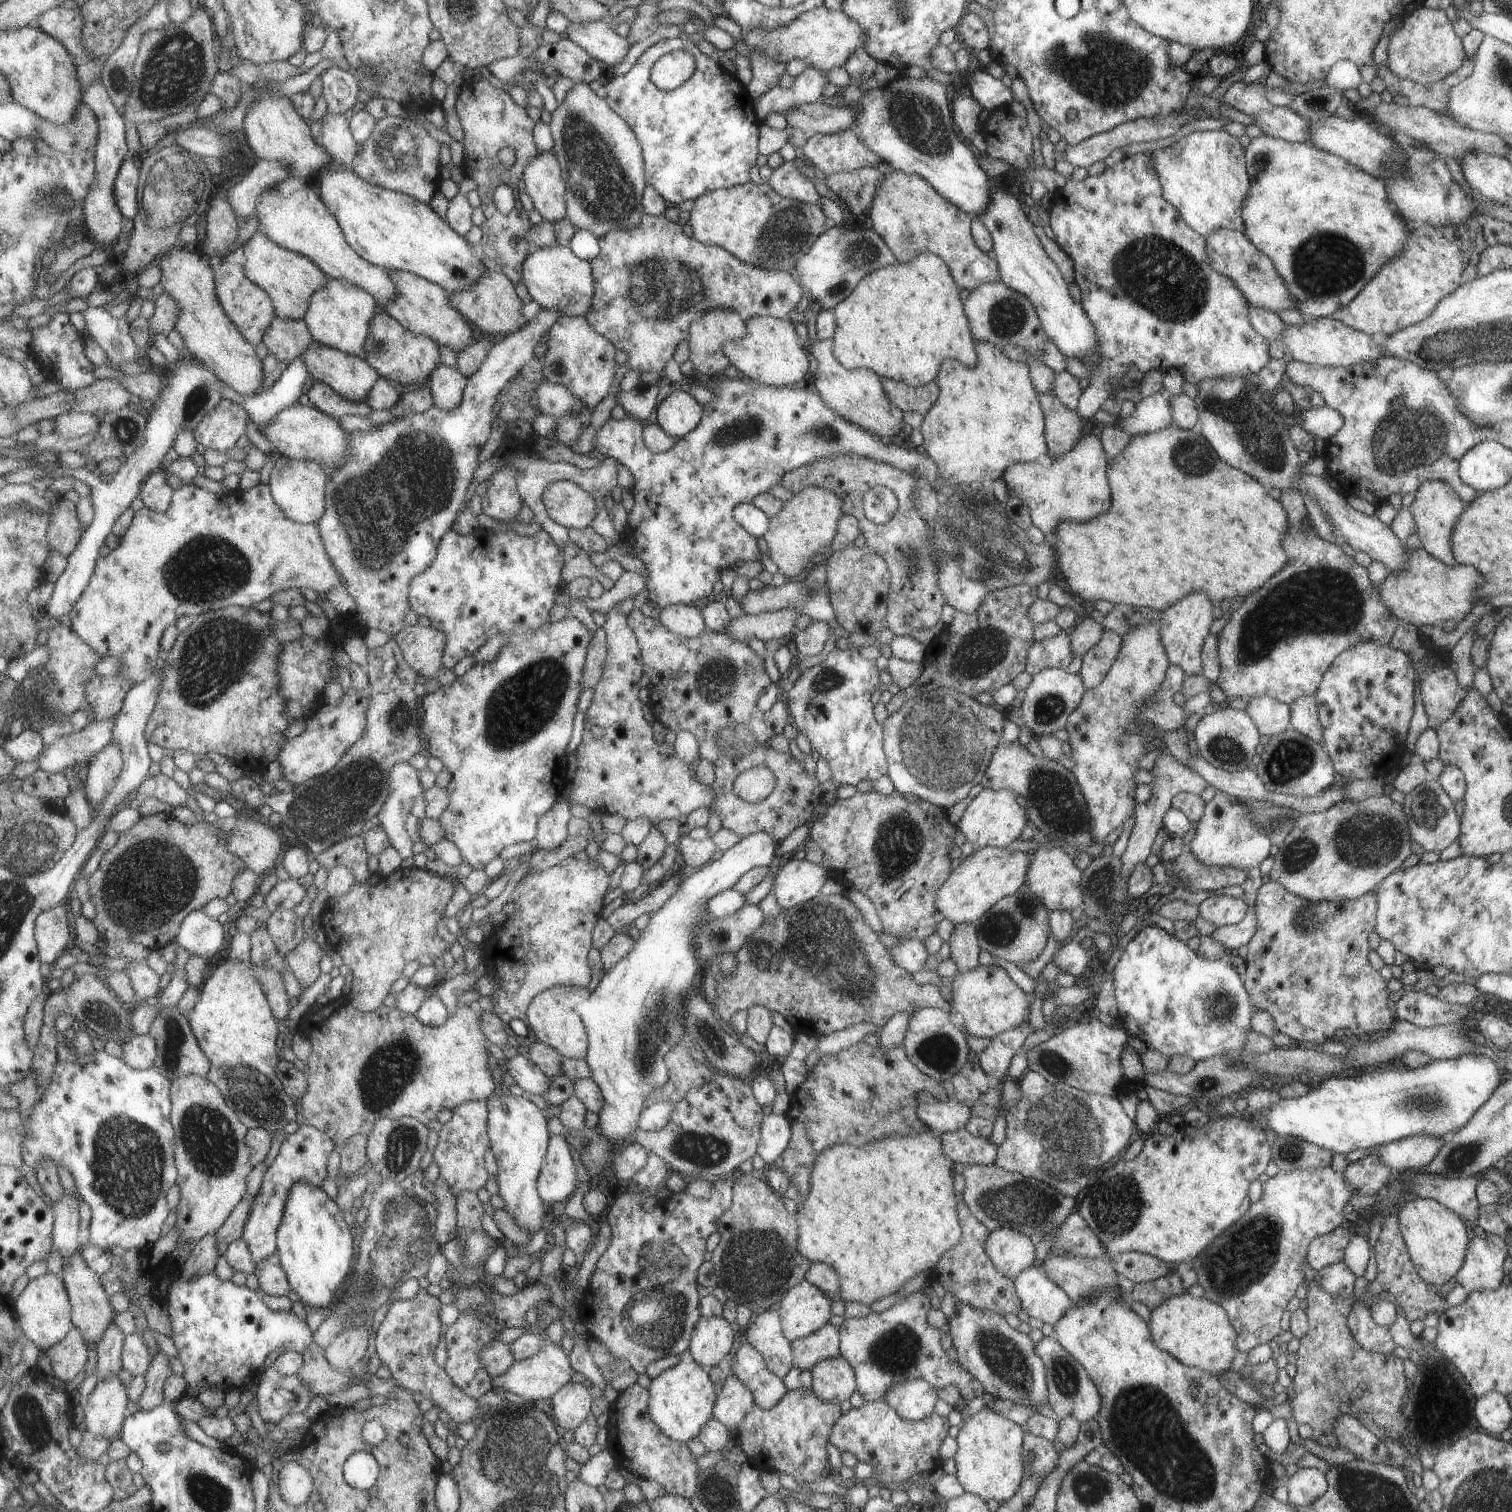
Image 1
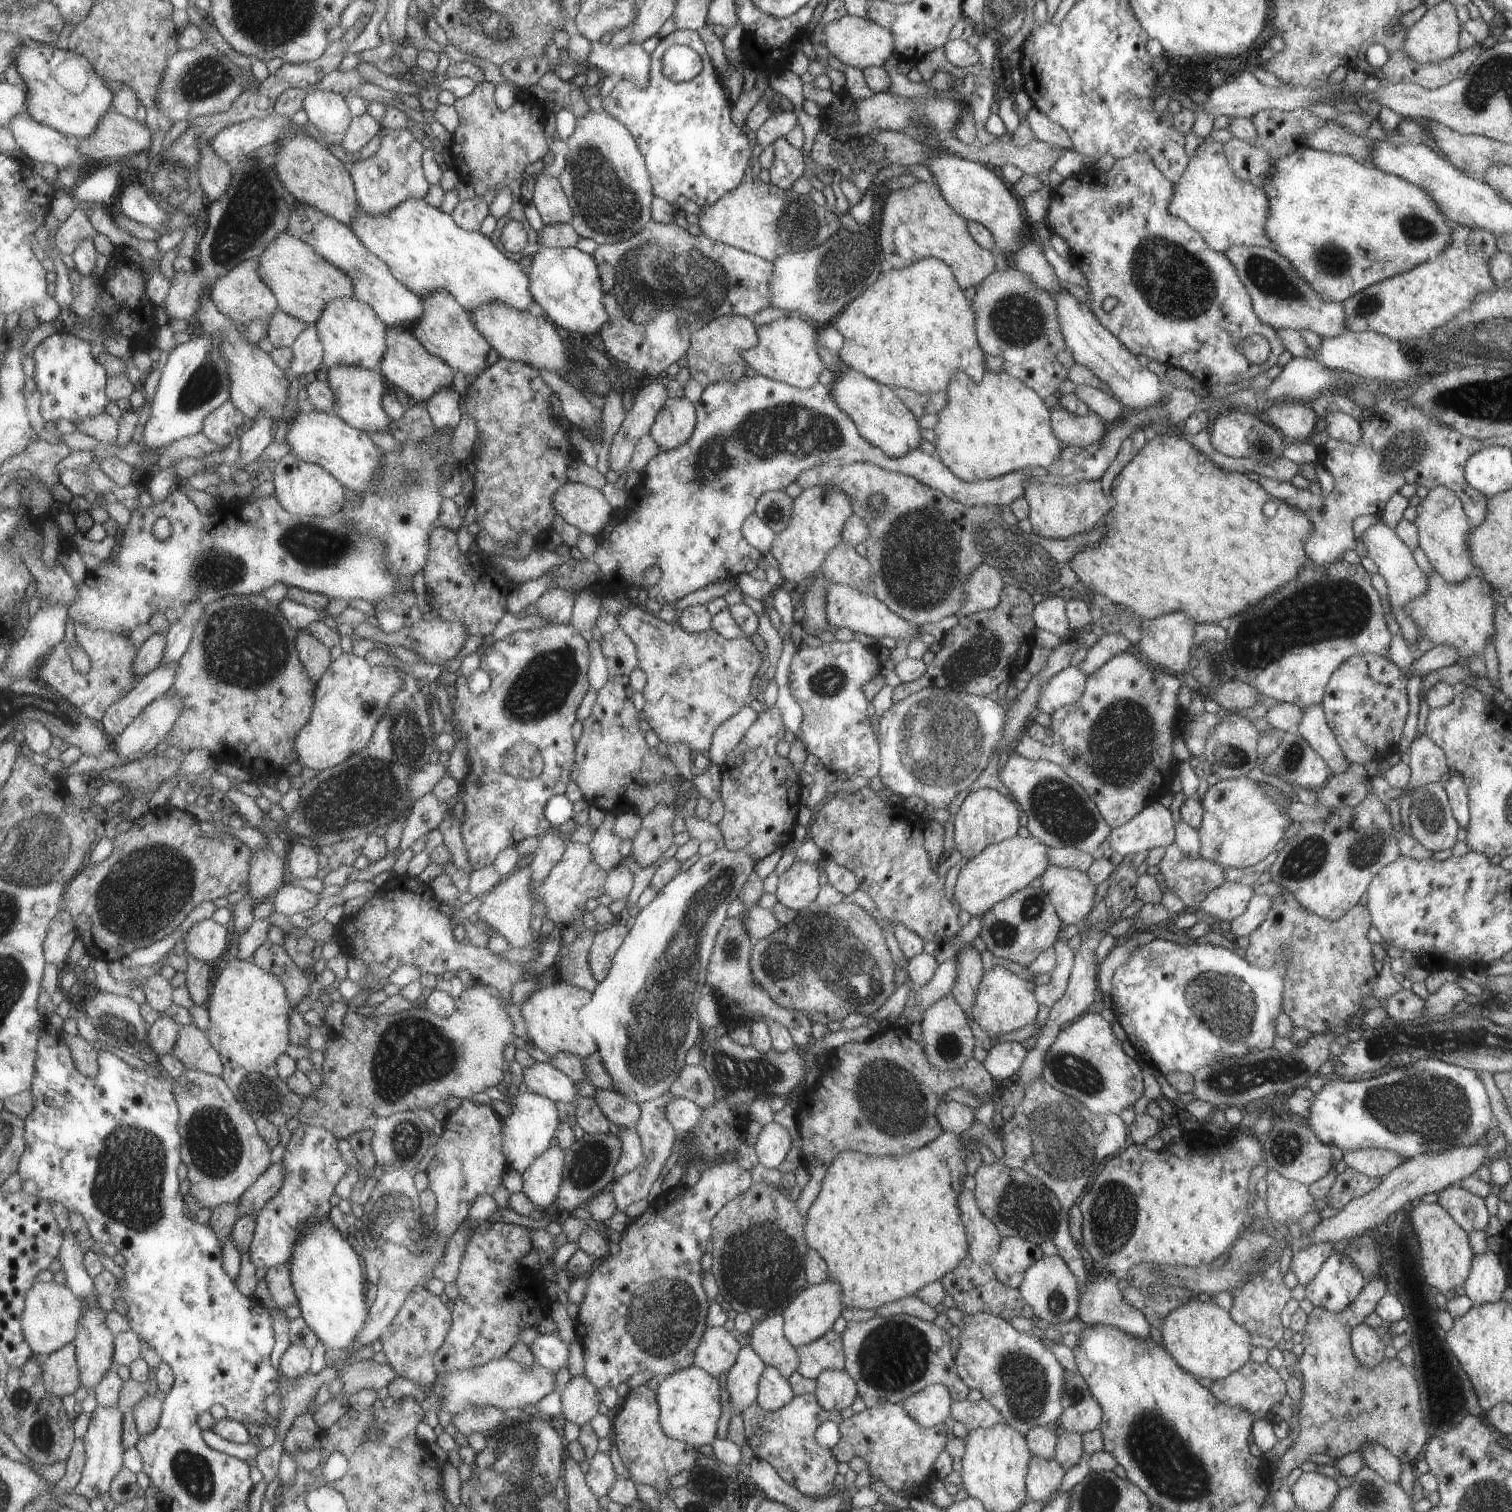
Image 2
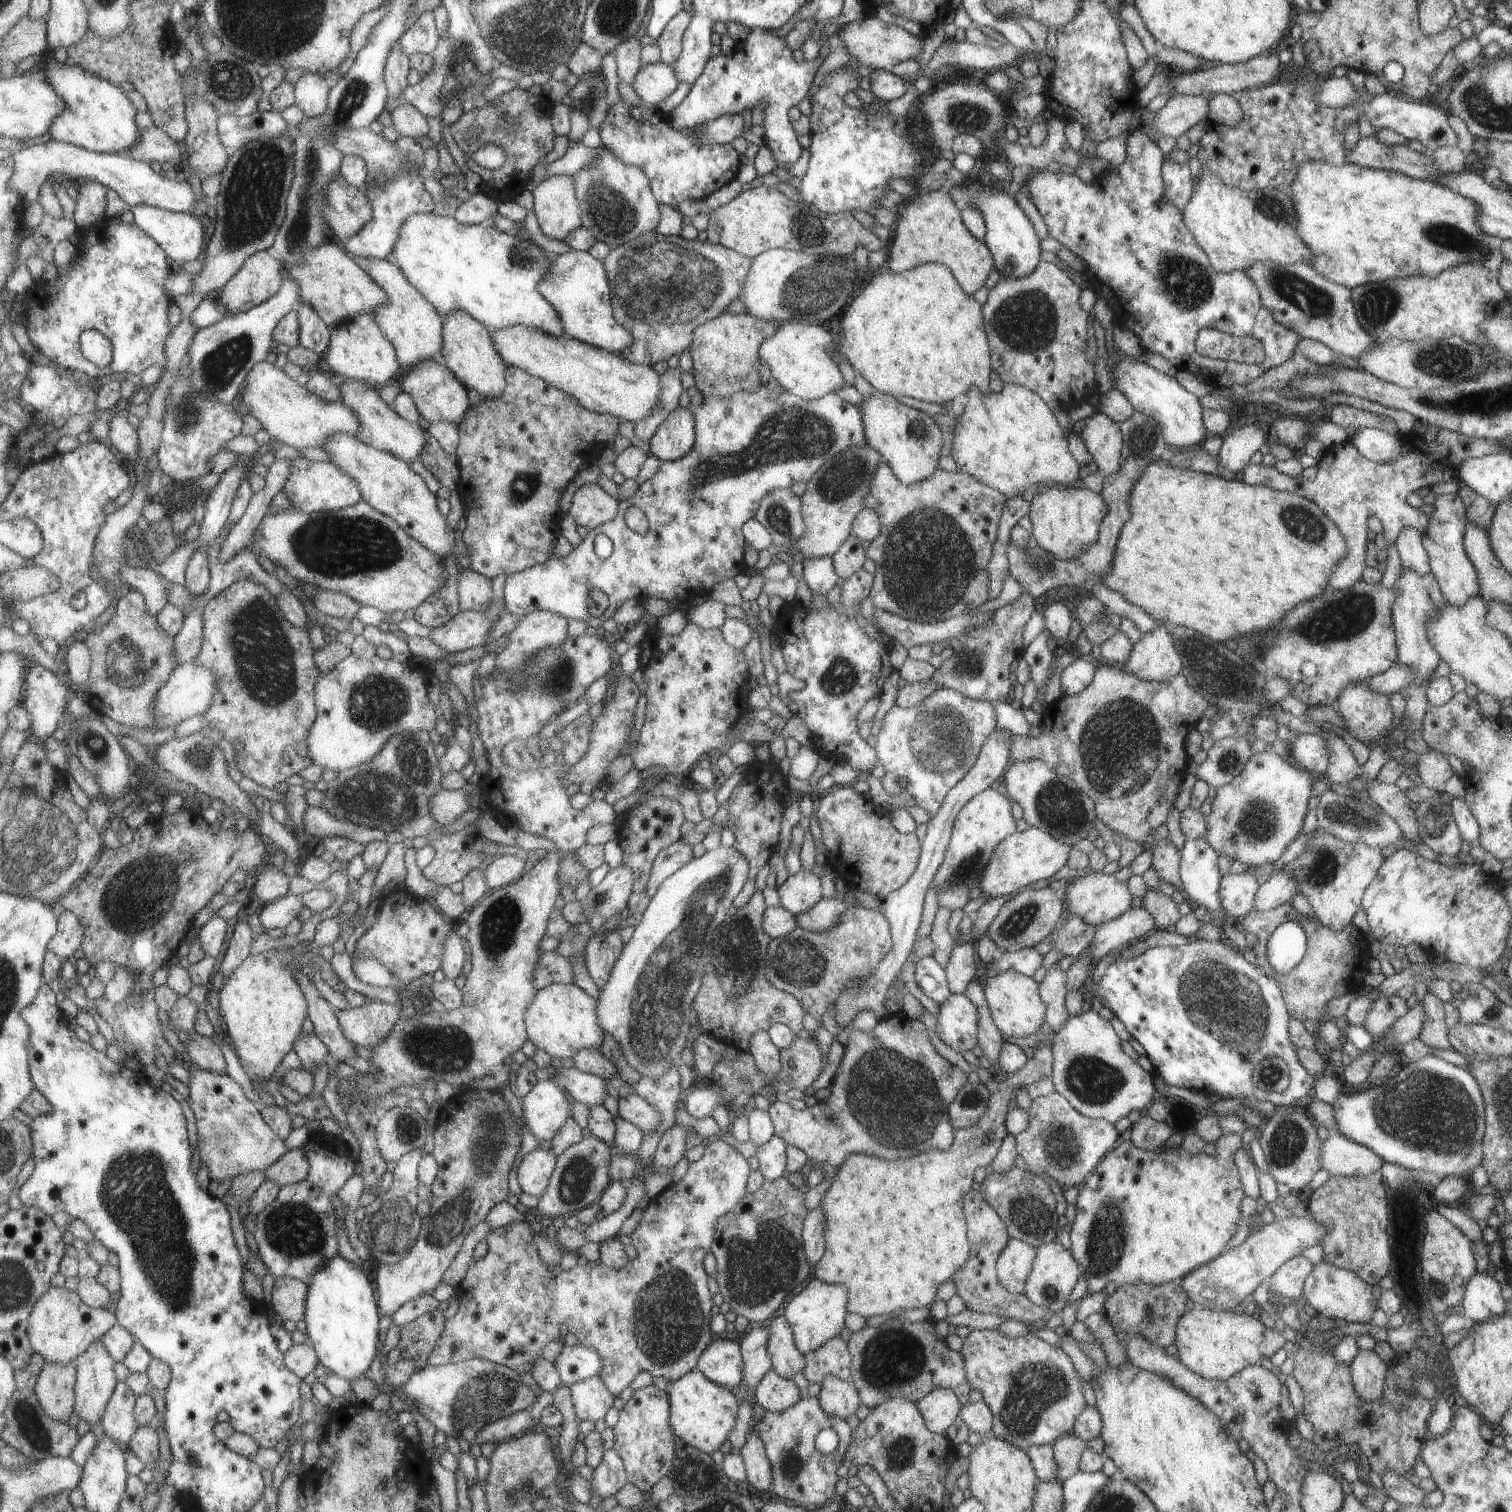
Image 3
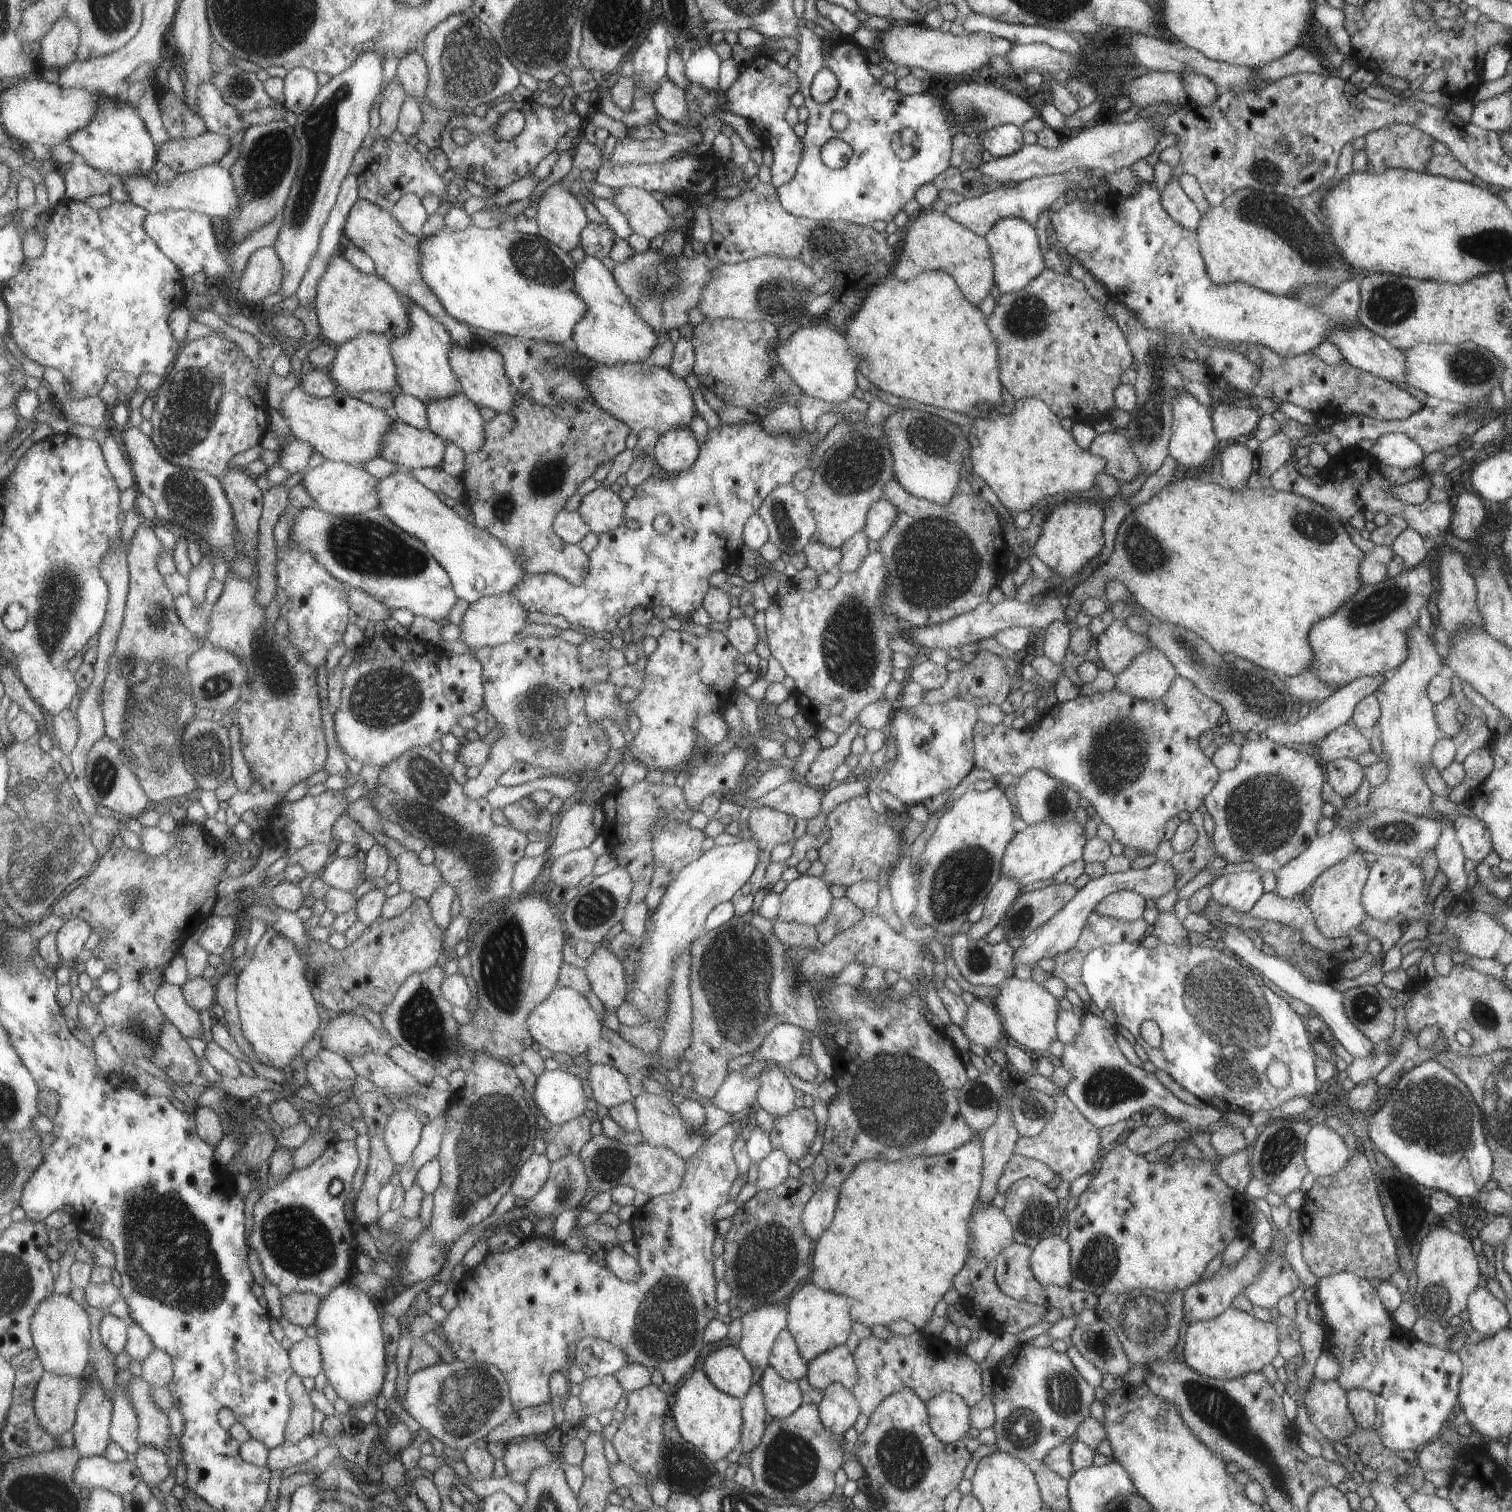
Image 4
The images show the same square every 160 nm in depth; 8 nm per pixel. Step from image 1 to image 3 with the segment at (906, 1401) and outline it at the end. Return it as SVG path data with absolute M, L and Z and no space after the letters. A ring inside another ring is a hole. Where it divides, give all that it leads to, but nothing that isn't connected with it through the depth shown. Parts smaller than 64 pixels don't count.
M945 1387L934 1388L915 1404L928 1429L938 1435L945 1435L960 1412L960 1399L952 1389Z

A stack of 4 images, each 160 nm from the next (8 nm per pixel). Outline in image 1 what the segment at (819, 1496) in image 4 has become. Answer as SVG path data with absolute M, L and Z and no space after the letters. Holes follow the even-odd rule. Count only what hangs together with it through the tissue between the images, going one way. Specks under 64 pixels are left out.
M811 1388L787 1390L775 1406L768 1409L751 1406L737 1426L736 1444L746 1456L746 1462L760 1471L772 1471L791 1476L795 1482L820 1482L831 1468L825 1454L831 1424L840 1418L839 1404L818 1398Z

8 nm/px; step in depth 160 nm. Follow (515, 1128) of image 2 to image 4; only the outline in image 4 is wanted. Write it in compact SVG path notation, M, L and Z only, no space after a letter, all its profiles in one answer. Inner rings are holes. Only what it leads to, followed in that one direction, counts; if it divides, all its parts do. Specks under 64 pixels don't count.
M562 1067L545 1071L537 1077L534 1096L540 1112L558 1125L593 1109L587 1079L563 1072Z

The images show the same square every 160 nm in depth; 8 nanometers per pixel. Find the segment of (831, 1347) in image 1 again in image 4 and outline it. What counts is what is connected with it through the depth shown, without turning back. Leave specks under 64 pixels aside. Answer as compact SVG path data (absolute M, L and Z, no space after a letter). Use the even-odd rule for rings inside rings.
M845 1343L822 1352L807 1363L806 1379L822 1392L831 1383L842 1384L848 1390L856 1384L856 1364Z

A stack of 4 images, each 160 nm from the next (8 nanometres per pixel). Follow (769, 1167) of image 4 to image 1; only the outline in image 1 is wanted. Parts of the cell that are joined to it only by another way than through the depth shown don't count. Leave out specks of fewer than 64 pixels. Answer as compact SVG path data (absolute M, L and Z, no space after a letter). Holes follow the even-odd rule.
M769 1113L762 1118L758 1130L756 1153L764 1160L766 1167L785 1150L790 1137L790 1126L784 1114Z

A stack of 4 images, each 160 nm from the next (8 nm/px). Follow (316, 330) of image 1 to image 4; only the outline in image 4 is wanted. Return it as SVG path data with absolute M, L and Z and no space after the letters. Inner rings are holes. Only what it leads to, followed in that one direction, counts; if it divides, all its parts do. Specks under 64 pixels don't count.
M362 332L359 336L344 342L338 347L337 356L331 364L330 375L340 390L358 395L367 391L388 392L393 395L398 393L398 374L396 360L392 353L392 340L384 334L374 332Z

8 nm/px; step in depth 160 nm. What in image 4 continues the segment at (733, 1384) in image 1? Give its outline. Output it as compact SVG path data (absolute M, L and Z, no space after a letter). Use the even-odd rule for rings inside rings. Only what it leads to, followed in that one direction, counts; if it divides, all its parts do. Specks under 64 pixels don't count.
M785 1302L758 1306L740 1317L742 1335L737 1347L749 1364L765 1370L773 1341L786 1328Z

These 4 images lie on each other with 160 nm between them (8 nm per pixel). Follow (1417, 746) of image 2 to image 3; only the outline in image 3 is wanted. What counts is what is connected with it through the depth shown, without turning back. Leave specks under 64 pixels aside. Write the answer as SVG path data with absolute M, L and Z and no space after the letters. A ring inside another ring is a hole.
M1433 749L1419 754L1414 768L1419 776L1420 784L1430 789L1442 788L1448 778L1453 775L1447 759L1442 753Z

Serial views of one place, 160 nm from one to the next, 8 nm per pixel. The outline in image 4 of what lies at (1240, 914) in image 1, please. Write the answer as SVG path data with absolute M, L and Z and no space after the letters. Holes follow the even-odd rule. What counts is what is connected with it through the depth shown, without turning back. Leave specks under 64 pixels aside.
M1243 871L1222 874L1210 885L1210 898L1222 907L1247 913L1263 894L1259 875Z

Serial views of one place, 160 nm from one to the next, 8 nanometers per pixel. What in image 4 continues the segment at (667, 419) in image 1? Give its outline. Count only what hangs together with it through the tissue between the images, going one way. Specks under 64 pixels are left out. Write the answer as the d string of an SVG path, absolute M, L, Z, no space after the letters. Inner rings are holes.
M673 427L662 432L654 444L654 460L663 475L687 470L696 462L699 444L689 427Z

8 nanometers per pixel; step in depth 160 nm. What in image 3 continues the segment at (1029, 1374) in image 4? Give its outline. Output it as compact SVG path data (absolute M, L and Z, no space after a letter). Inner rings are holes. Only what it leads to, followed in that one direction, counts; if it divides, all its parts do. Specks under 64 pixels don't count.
M973 1329L963 1338L960 1351L969 1384L981 1392L992 1412L992 1427L985 1436L996 1436L1027 1450L1071 1432L1076 1416L1086 1404L1079 1388L1079 1375L1059 1346L1049 1345L1033 1331L1006 1338L995 1329Z

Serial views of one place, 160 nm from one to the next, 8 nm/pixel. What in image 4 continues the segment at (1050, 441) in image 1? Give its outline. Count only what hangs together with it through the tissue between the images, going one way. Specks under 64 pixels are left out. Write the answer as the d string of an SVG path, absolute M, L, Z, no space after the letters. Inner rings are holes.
M1116 430L1096 434L1086 451L1105 460L1103 472L1119 482L1129 482L1140 471L1127 437Z

